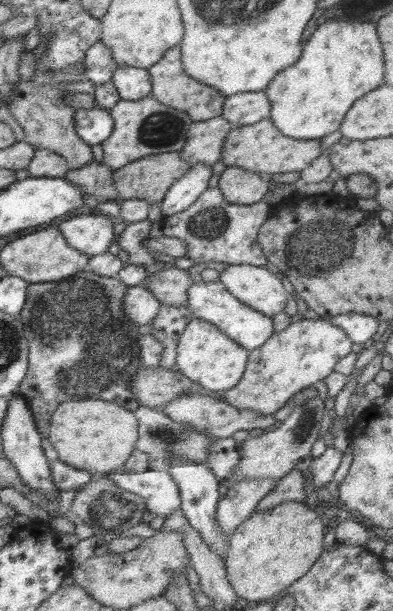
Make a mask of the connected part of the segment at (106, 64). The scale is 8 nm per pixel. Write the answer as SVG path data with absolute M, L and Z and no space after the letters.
M102 41L88 52L84 64L87 67L87 78L96 85L112 81L115 71L120 68L119 63L115 60L114 52Z

